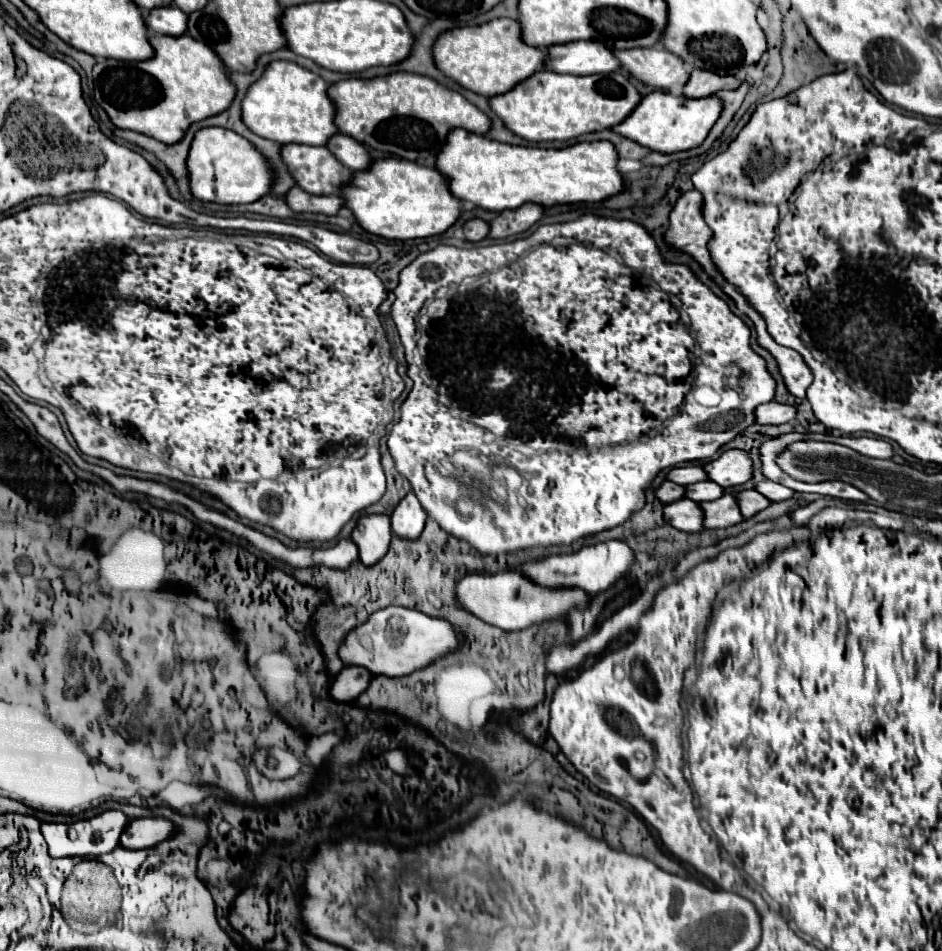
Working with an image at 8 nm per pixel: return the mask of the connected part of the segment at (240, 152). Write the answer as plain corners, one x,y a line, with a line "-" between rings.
202,128
190,148
188,156
192,194
206,202
218,204
248,204
272,192
274,168
266,156
256,150
244,136
226,128

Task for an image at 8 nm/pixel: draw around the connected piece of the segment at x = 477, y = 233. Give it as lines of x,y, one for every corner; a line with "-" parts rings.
474,218
474,220
468,220
468,222
464,224
464,238
466,238
468,242
480,242
480,240
484,240
486,236
488,236
488,222

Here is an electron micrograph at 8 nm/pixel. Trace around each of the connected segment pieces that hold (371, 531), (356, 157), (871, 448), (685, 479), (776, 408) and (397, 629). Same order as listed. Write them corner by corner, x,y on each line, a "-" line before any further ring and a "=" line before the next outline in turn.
384,514
360,516
350,540
358,546
358,558
364,566
374,566
388,552
392,538
390,518
=
336,134
330,138
328,142
328,150
350,170
354,172
362,172
366,168
370,168
372,158
366,152
364,144
360,144
358,140
346,136
346,134
=
830,436
830,442
848,446
864,456
870,458
892,458
892,446
880,438
868,438
868,436
=
680,466
680,468
672,468
666,474
666,480
686,486
686,484
694,484
694,482
702,482
706,480
706,472
702,472
700,466
=
766,402
756,408
756,424
786,424
796,418
796,408
778,402
=
388,606
374,612
368,622
354,628
338,648
338,656
344,666
362,666
372,676
408,676
420,668
426,668
436,658
452,652
458,646
456,634
446,620
430,618
418,610

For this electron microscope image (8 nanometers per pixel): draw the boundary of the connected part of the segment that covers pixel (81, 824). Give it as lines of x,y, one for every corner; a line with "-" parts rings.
108,810
100,816
94,816
90,820
78,820
72,824
42,824
42,834
50,846
50,856
62,858
62,856
100,856
106,852
112,852
120,844
120,834
130,824
130,818
120,810

